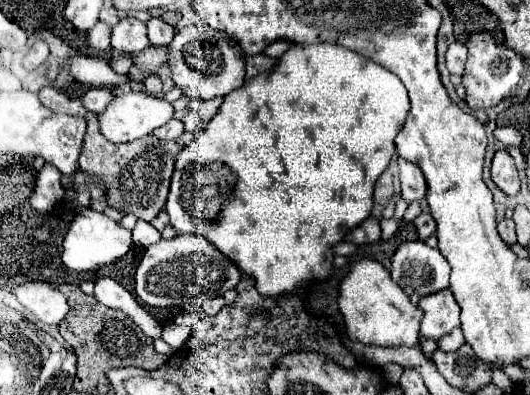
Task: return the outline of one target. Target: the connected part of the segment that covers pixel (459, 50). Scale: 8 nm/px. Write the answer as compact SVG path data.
M454 42L450 44L448 52L446 52L446 68L450 70L450 74L464 74L464 66L466 66L466 58L468 58L468 52L466 52L466 46L460 44L460 42Z

